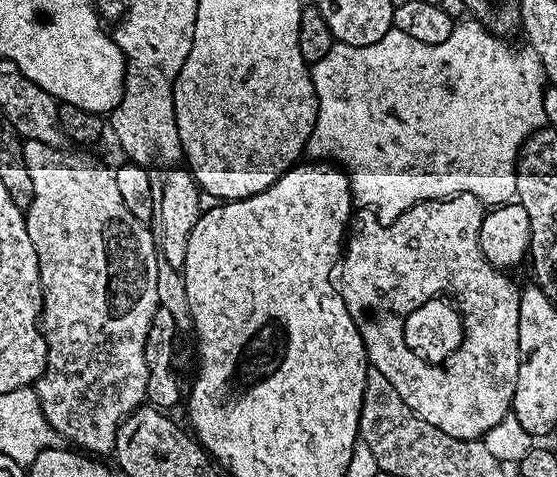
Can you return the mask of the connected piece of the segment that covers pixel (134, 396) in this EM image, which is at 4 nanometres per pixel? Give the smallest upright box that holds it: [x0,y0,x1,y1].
[23,140,160,458]

